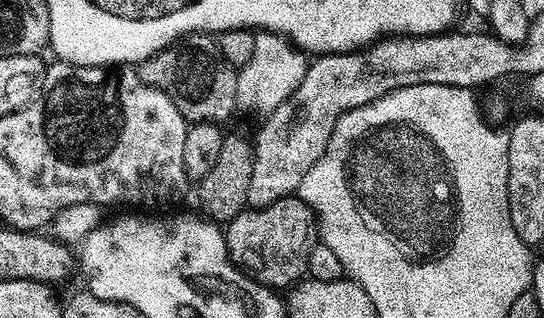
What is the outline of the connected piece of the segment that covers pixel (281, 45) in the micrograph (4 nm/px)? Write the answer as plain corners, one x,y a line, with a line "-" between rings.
260,30
254,38
254,54
250,62
243,64
236,74
236,103
241,109
256,108
267,114
277,108
294,90
298,82
306,78
309,57
297,48
287,35
278,31

